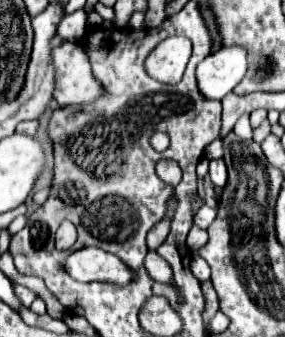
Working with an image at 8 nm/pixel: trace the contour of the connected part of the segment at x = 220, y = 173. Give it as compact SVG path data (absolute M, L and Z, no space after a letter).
M212 160L210 162L210 180L214 182L214 186L218 186L218 188L224 188L224 184L226 184L226 178L228 178L228 174L226 174L226 164L224 164L224 160Z

